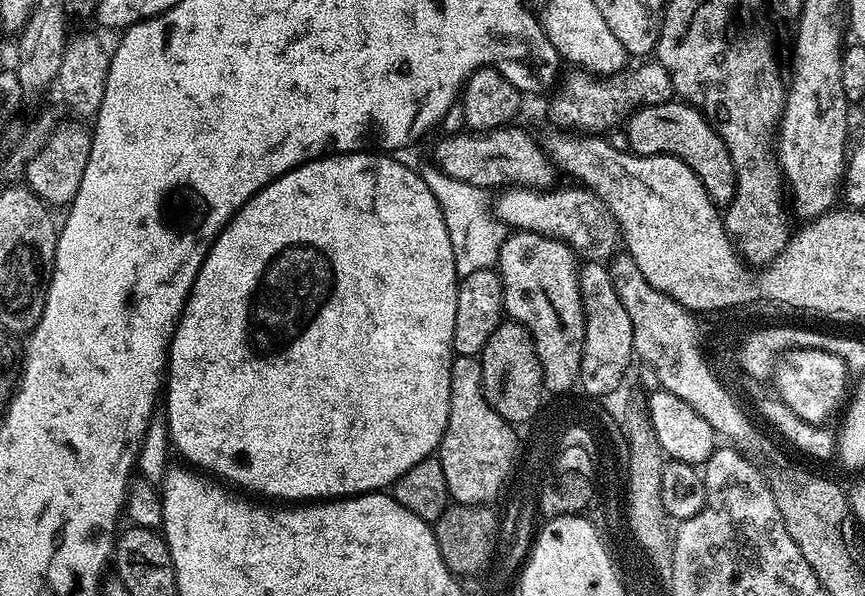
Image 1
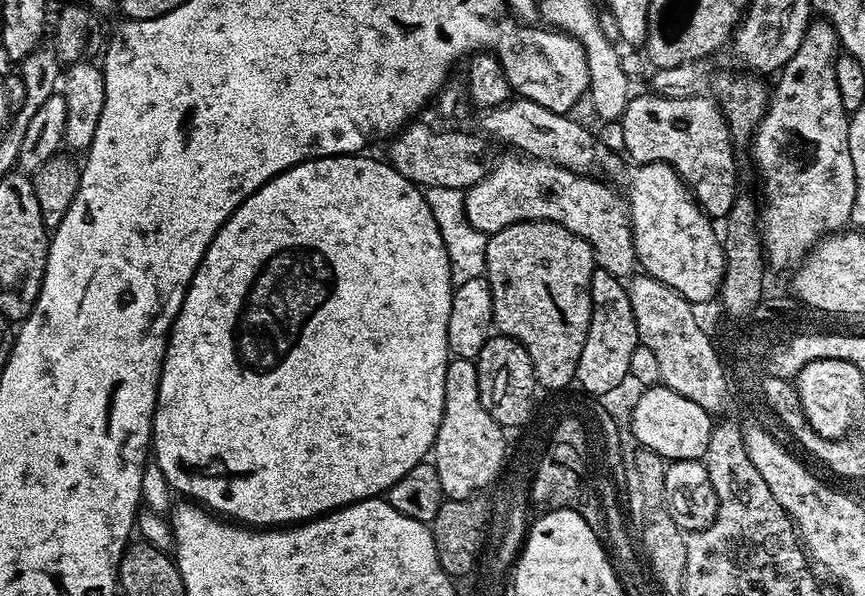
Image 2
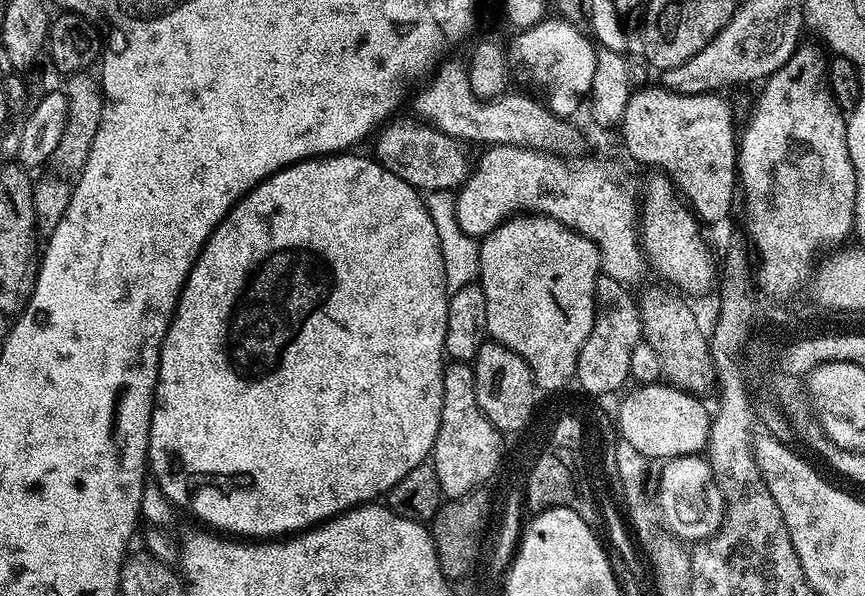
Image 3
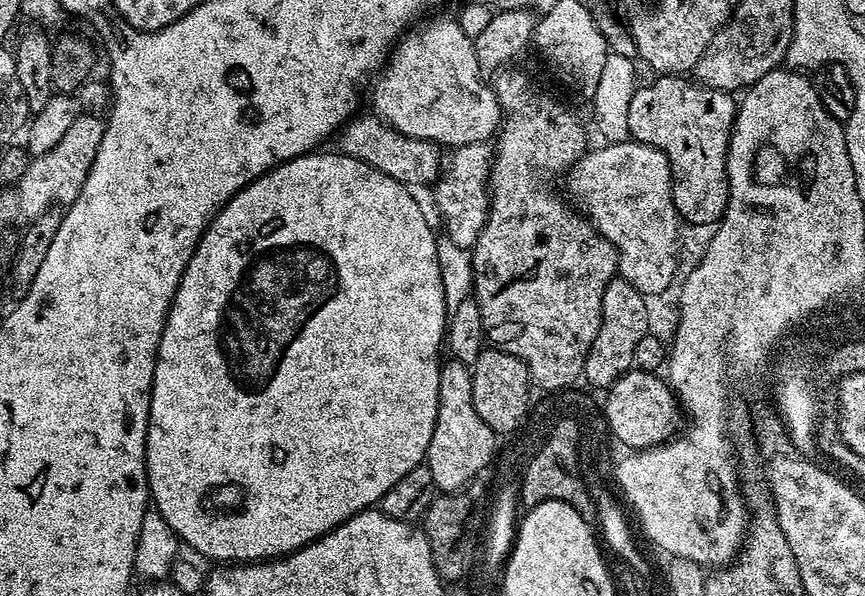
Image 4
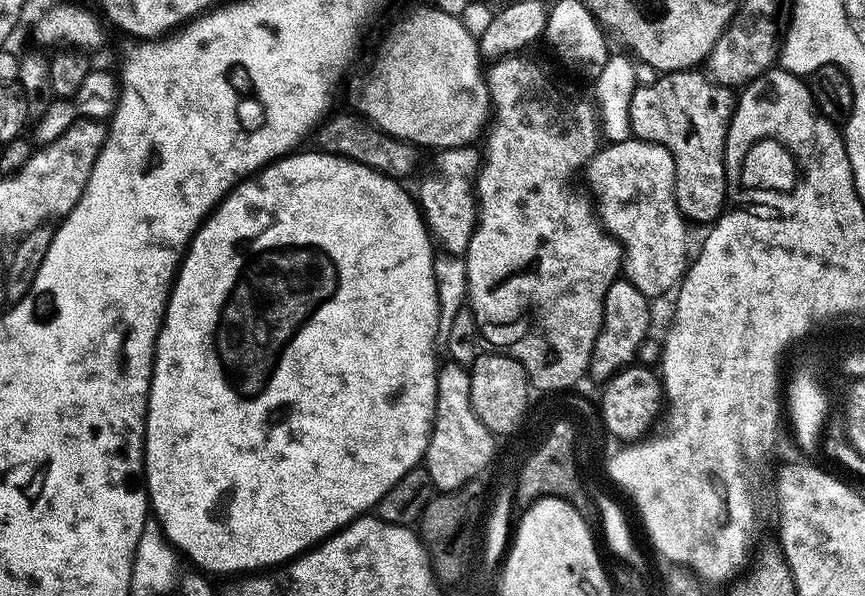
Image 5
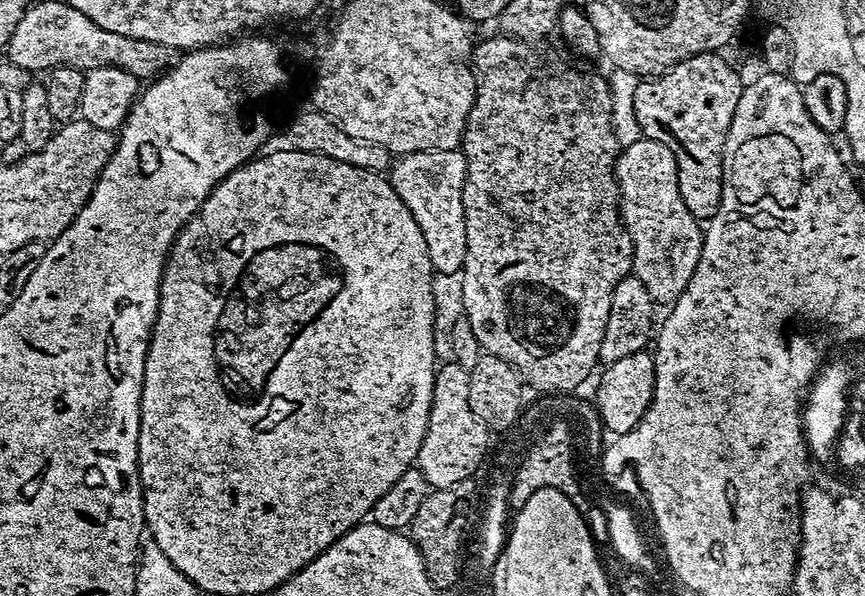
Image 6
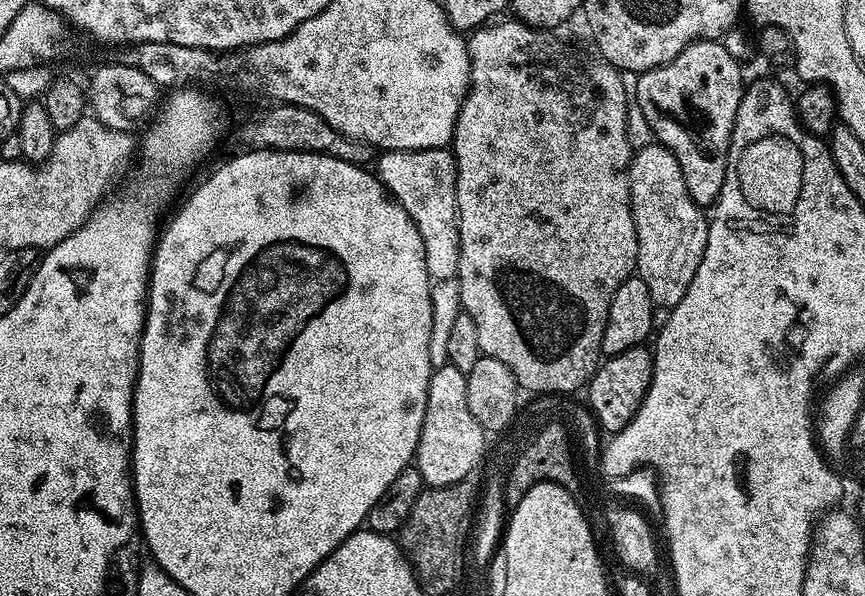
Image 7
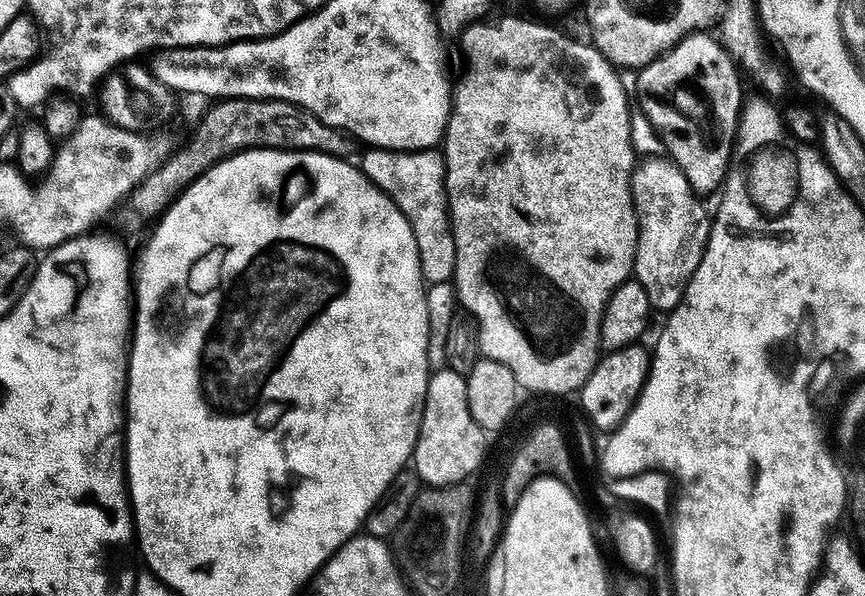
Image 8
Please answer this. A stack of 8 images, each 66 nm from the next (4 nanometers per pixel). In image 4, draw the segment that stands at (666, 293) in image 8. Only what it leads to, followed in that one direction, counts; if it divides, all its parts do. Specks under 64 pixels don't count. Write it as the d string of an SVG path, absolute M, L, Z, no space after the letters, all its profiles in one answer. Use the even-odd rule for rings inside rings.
M631 138L619 144L605 143L601 147L593 152L592 149L585 151L574 165L575 203L586 213L592 227L616 247L619 279L630 282L630 286L634 286L634 290L645 297L667 293L667 288L676 276L676 255L680 252L680 228L682 229L682 221L677 216L672 201L670 162L666 154L662 154L662 150L651 148L648 144L638 144Z

